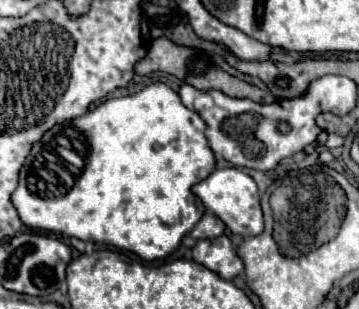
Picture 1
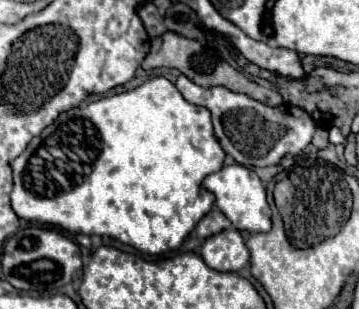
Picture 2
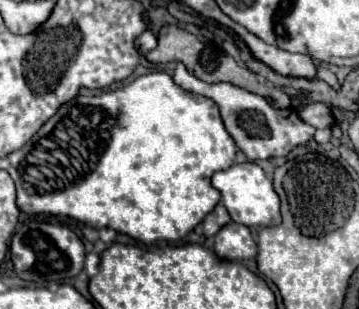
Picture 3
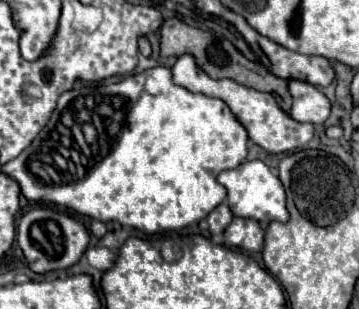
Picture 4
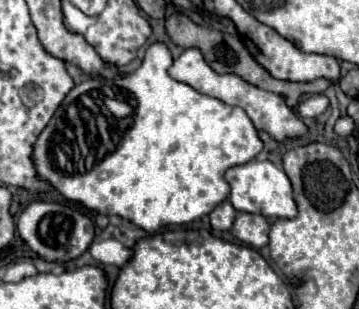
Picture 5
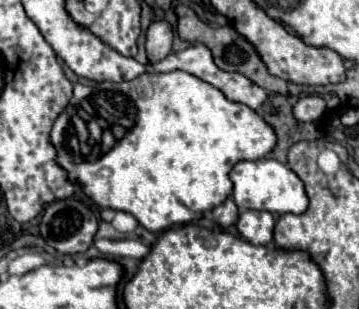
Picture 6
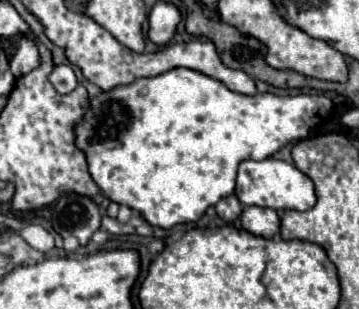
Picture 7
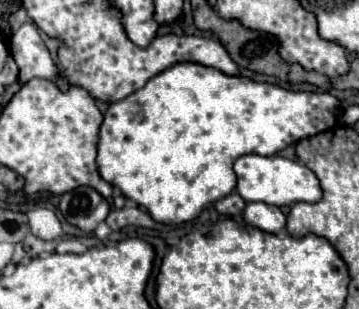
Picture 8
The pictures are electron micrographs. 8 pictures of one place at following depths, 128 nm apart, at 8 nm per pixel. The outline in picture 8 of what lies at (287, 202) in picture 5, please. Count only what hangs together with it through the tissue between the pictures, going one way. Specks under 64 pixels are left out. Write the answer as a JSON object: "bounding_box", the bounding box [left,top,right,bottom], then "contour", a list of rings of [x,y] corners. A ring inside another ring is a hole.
{"bounding_box":[234,154,322,206],"contour":[[[248,154],[240,156],[234,164],[234,172],[238,178],[236,190],[244,198],[244,202],[264,202],[272,206],[290,206],[296,202],[308,202],[314,204],[322,198],[322,188],[318,178],[310,168],[296,160],[288,160],[282,156],[258,156],[258,154]]]}

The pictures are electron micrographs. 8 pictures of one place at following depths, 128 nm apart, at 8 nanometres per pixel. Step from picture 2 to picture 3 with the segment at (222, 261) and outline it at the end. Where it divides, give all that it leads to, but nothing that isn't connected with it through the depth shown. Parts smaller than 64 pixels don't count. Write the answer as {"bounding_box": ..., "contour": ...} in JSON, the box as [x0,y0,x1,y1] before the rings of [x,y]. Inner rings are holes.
{"bounding_box":[212,222,256,262],"contour":[[[230,222],[216,234],[212,250],[220,260],[242,262],[256,256],[256,240],[248,226]]]}

